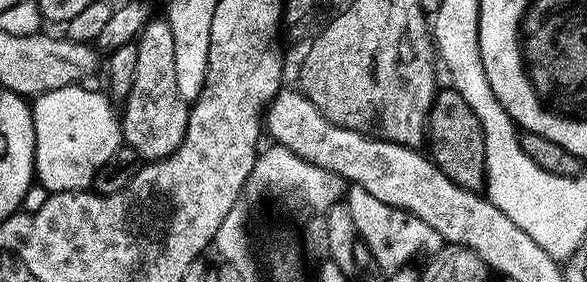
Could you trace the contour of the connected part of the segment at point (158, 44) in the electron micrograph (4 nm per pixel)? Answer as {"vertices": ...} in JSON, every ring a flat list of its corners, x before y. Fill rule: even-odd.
{"vertices":[[156,16,144,25,135,39,138,48,138,69,134,71,134,84,122,106,122,138,127,145,140,153,141,159,155,160,170,156,182,144,188,127,189,103,178,92,176,65,174,64,174,32,170,32,167,17]]}

